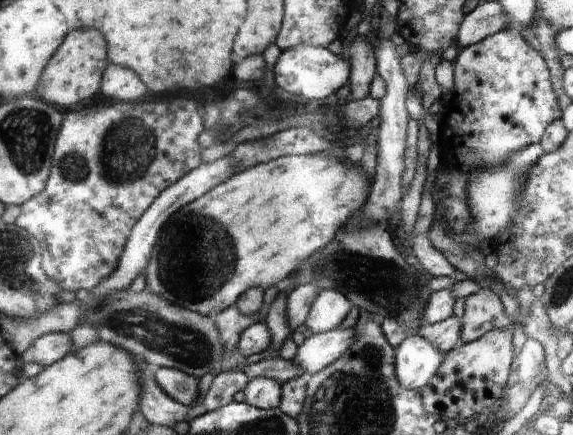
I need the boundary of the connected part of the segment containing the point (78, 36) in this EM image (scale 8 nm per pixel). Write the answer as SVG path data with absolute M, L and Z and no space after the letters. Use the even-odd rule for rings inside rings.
M75 30L71 32L71 38L63 42L63 50L51 58L51 66L47 66L47 74L43 74L43 82L39 82L39 90L35 94L43 98L45 102L51 102L53 106L69 108L75 106L93 94L99 92L101 76L107 66L107 46L105 38L99 30Z

